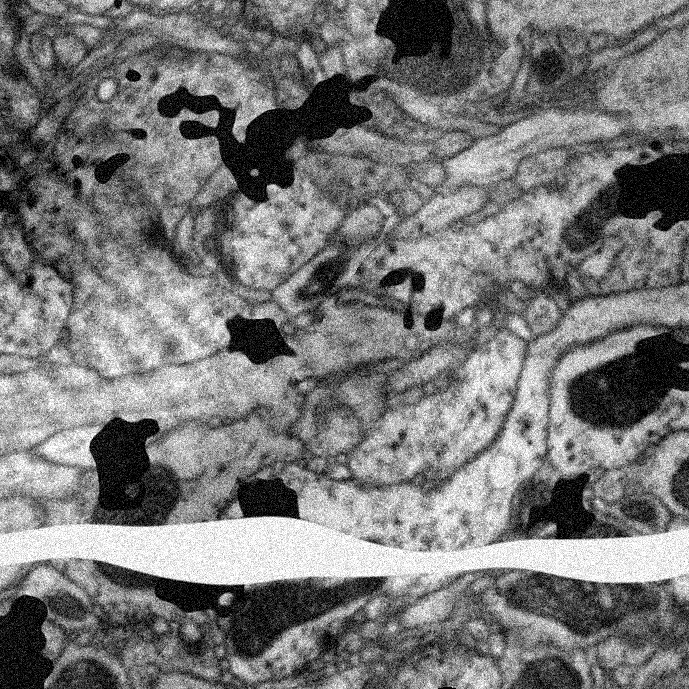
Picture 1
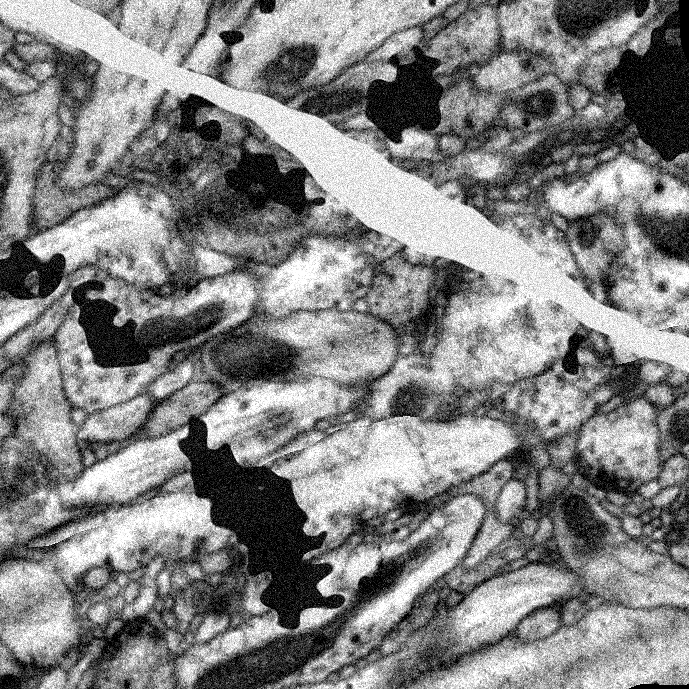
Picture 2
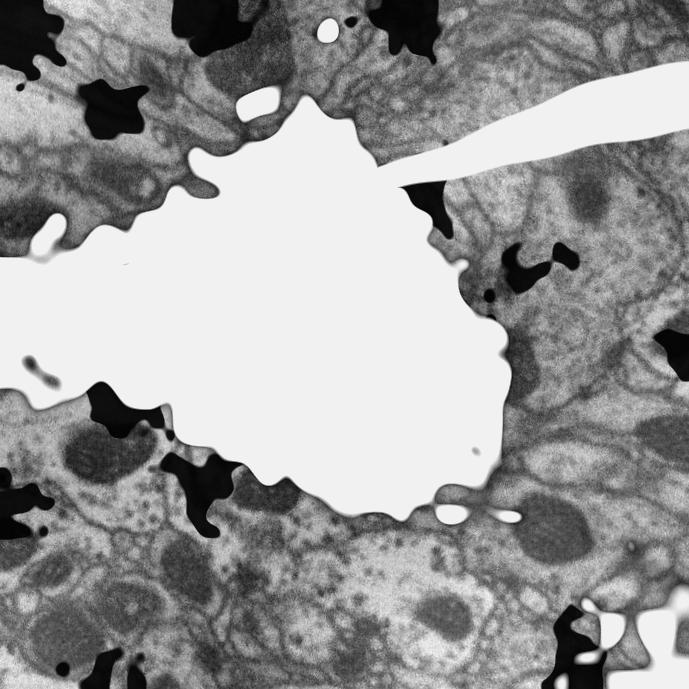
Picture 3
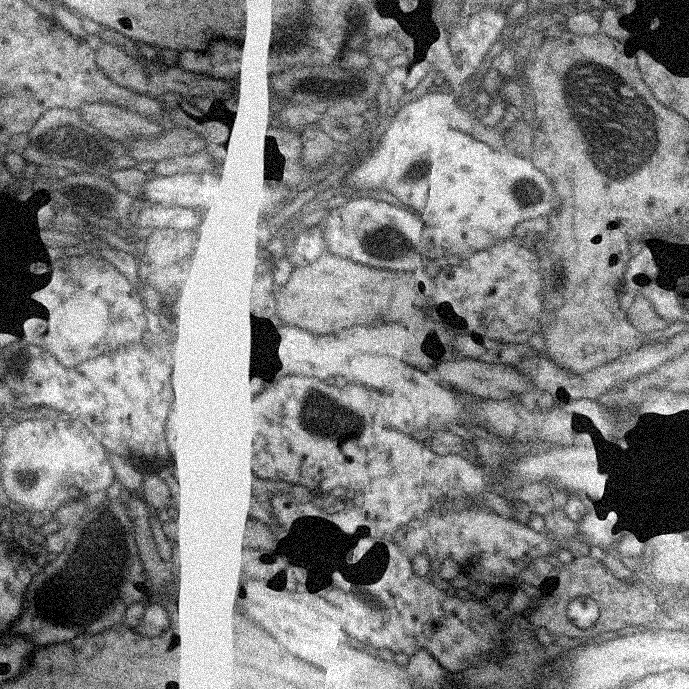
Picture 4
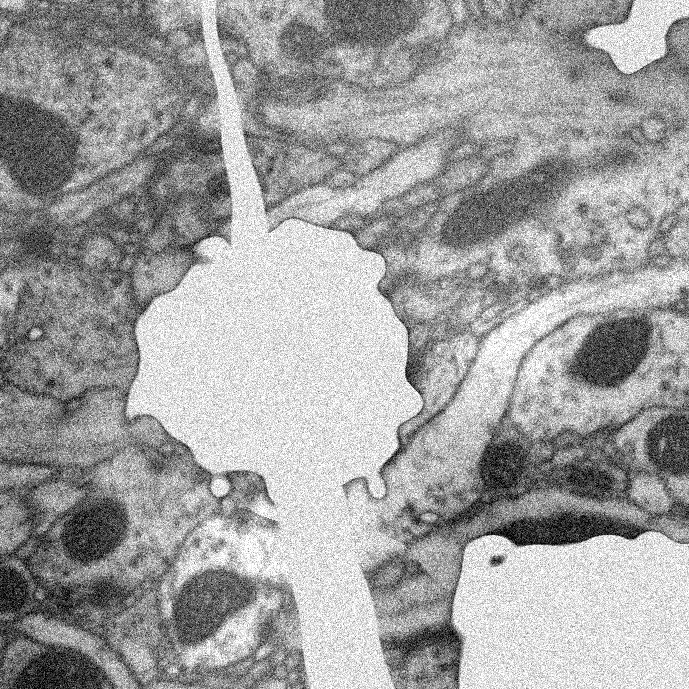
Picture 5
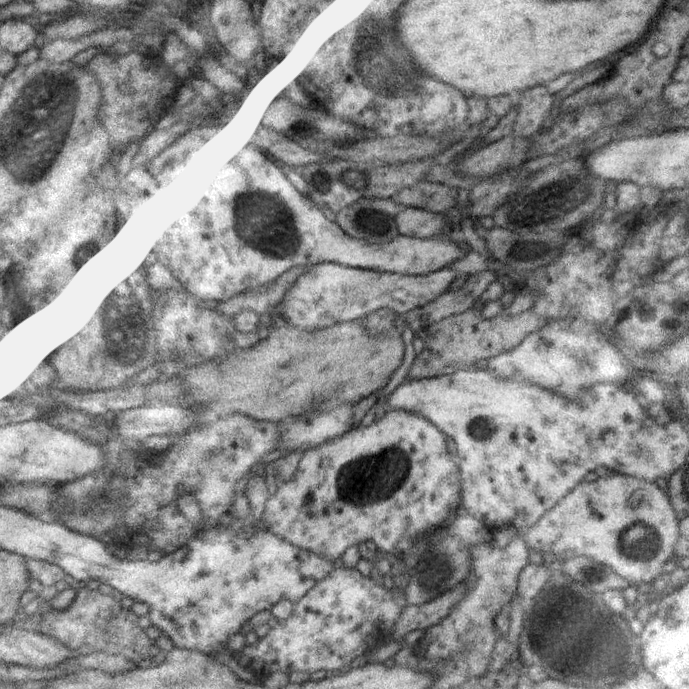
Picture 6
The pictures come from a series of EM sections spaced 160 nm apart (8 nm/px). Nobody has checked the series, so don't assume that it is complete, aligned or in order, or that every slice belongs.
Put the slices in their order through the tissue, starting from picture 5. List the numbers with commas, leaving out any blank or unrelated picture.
5, 1, 3, 6, 4, 2

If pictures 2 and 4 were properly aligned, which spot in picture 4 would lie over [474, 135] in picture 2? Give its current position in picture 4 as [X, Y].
[123, 162]

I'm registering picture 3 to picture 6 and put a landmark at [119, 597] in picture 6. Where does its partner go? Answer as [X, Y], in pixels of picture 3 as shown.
[511, 621]

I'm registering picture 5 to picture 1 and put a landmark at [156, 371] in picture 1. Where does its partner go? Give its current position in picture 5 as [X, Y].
[102, 392]

